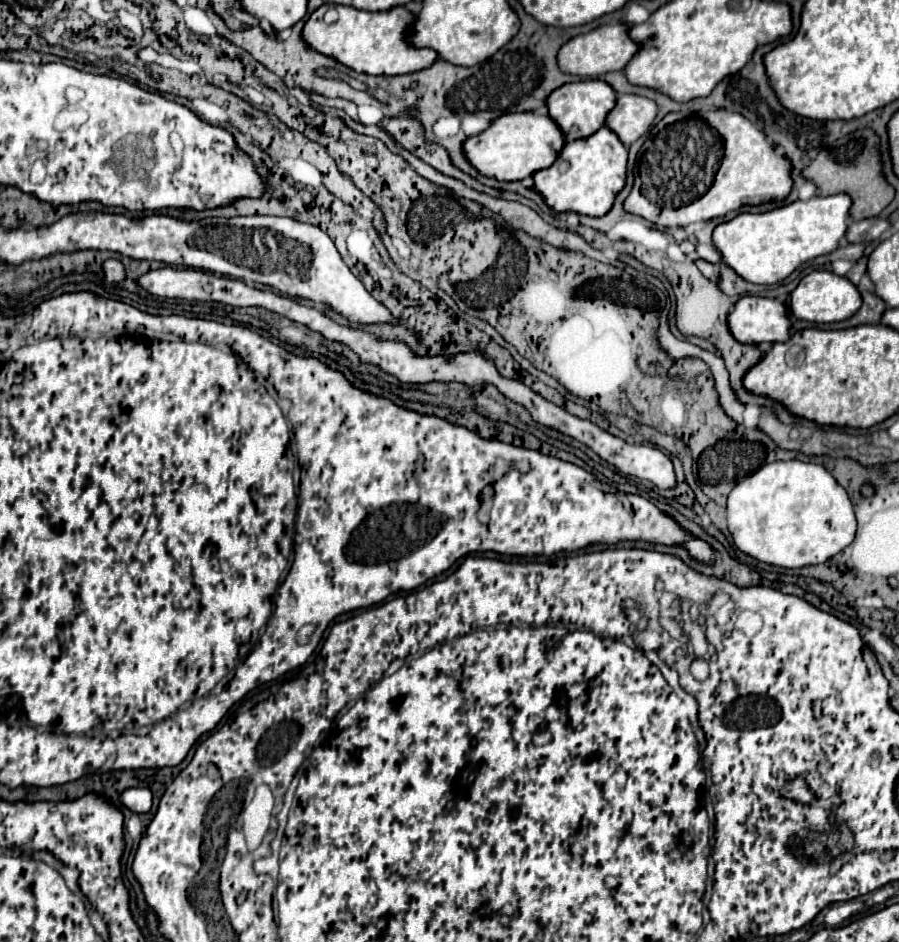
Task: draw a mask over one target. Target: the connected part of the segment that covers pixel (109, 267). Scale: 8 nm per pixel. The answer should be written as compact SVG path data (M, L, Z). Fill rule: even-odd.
M115 258L105 260L103 262L103 276L105 276L107 282L119 284L125 278L125 266L119 260L115 260Z

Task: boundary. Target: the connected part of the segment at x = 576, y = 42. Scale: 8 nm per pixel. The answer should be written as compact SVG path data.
M607 24L607 26L595 28L587 34L571 38L559 52L561 70L575 74L575 76L587 76L587 78L595 78L595 76L601 76L601 74L613 72L613 70L623 70L627 66L627 62L641 48L639 42L635 42L629 36L629 30L631 30L629 24Z

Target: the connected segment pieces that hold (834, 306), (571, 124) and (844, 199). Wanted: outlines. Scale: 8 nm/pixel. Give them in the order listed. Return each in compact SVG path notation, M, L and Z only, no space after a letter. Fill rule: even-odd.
M815 270L807 274L799 282L799 286L789 294L787 306L795 318L823 324L823 322L841 322L841 320L851 318L861 308L861 302L863 300L857 286L851 284L847 278L827 272L827 270Z
M579 80L579 82L569 82L557 88L547 100L549 114L551 118L559 124L567 140L577 140L577 138L589 138L595 134L601 126L605 126L607 114L615 108L617 94L615 90L603 82L603 80Z
M835 194L815 196L807 202L797 200L765 214L745 212L729 222L719 224L713 232L713 242L723 254L723 262L741 278L753 284L775 284L787 278L803 262L837 250L839 240L847 232L849 208L851 198L847 194Z

